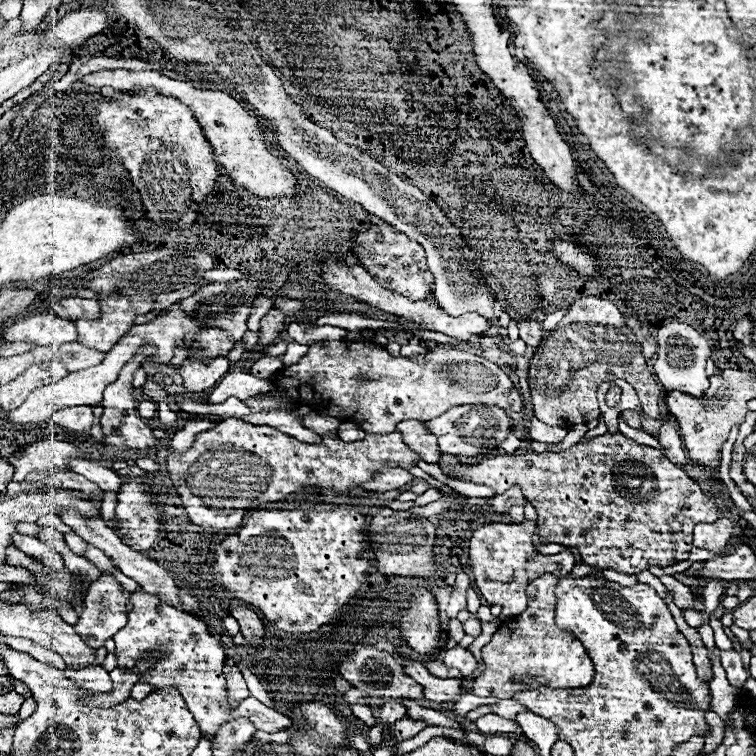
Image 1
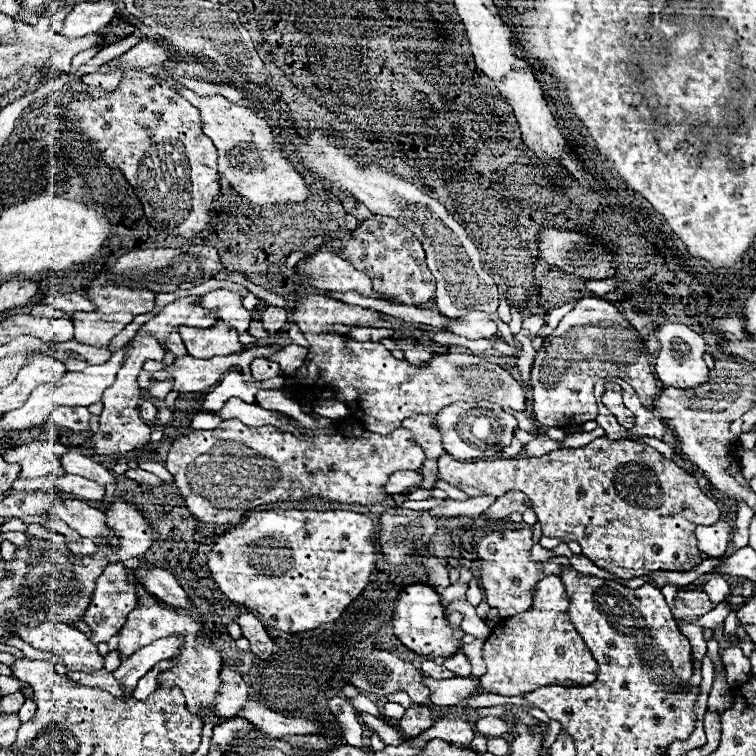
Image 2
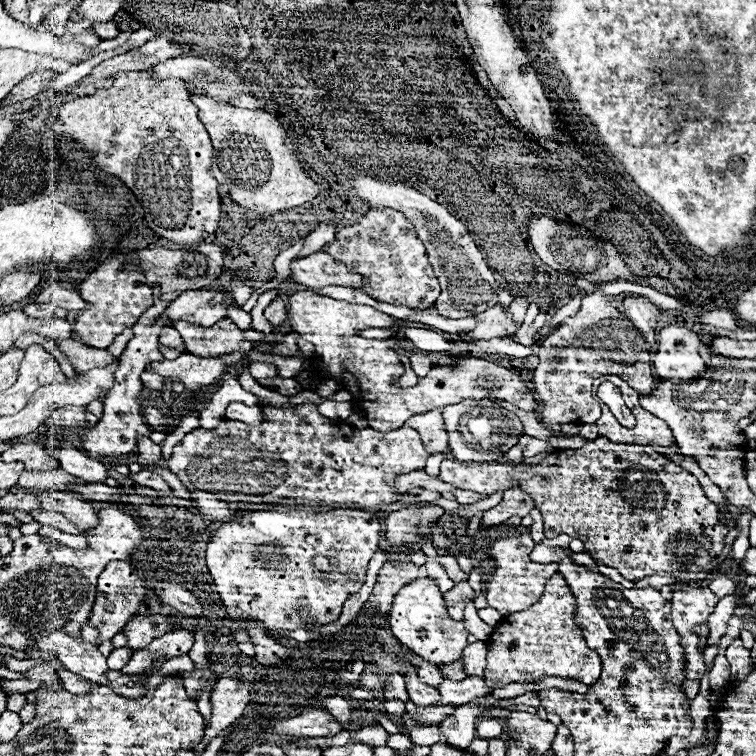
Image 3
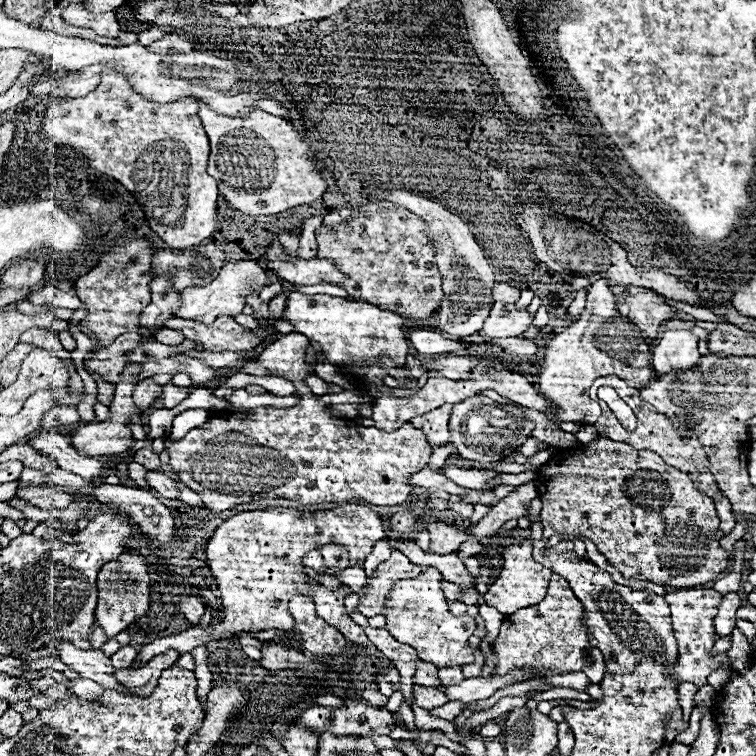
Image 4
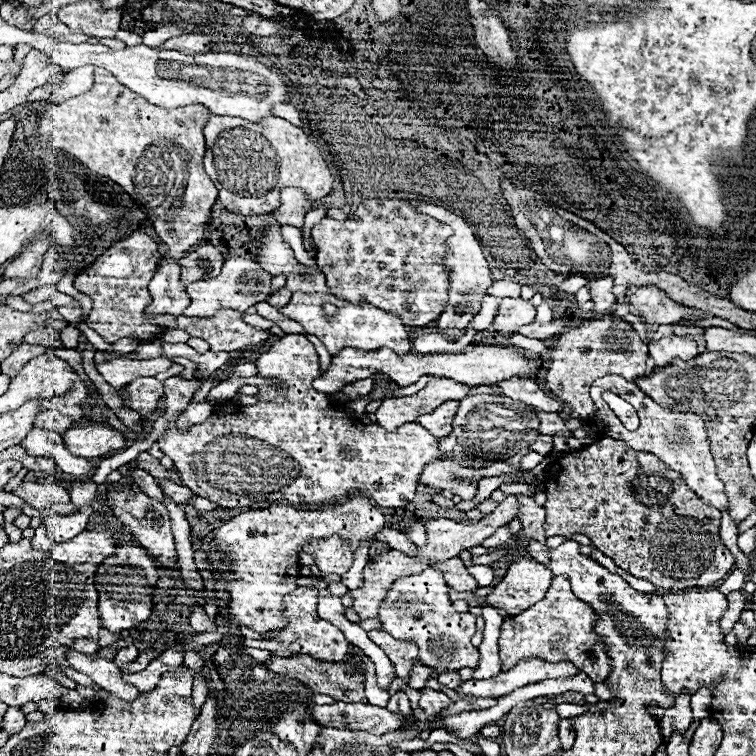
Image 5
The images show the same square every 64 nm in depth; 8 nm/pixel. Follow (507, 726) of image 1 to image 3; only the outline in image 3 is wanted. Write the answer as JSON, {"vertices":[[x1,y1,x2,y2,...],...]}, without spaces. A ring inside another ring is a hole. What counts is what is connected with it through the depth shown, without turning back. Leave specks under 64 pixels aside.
{"vertices":[[484,718,484,720,480,720,476,732,480,738,486,738,486,740,498,738,502,734,502,724,496,718]]}

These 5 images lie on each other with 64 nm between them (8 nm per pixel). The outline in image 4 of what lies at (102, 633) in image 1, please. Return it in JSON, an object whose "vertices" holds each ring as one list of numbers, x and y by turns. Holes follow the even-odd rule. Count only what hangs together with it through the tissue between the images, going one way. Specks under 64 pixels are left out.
{"vertices":[[124,550,118,560,110,560,98,572,98,606,96,622,104,628,106,636,124,632,130,624,140,620,150,610,150,572,148,562,136,550]]}

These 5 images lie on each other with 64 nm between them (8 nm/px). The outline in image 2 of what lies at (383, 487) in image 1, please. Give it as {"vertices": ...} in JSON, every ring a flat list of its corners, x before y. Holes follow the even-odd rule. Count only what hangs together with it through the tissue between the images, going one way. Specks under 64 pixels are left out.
{"vertices":[[394,472,386,484,388,494,406,494,412,488,420,488,424,476,420,472]]}

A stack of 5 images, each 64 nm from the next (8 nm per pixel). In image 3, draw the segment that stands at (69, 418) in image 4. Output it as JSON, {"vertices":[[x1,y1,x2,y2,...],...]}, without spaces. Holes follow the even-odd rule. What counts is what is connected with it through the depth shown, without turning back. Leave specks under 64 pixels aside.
{"vertices":[[60,408,56,412,50,412,48,424,54,426,68,426,68,428,86,428,86,410,84,408]]}

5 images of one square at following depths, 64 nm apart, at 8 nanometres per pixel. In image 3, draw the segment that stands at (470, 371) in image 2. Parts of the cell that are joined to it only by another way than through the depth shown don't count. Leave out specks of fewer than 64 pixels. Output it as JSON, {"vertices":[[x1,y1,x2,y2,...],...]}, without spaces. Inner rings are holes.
{"vertices":[[296,292,290,296,288,304,288,322,292,330,316,346,316,358,312,364,314,378,318,378,322,372,330,372,340,378,342,388,354,396,356,406,364,418,370,420,370,428,374,430,390,432,404,426,404,422,416,414,444,408,468,398,482,400,490,394,494,394,498,400,512,402,520,410,538,410,538,400,518,374,498,366,496,362,474,356,460,356,458,366,432,368,428,372,428,380,420,380,412,388,396,388,392,382,404,374,398,352,386,346,386,340,364,340,358,336,358,332,366,328,392,328,396,326,398,318,366,304,350,304,328,296,318,296,314,292]]}

